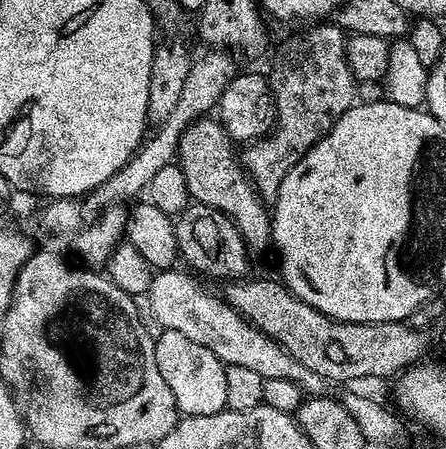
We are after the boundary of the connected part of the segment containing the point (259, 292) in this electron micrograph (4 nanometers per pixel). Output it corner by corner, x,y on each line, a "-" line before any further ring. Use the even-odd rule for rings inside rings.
237,279
226,284
223,297
235,312
309,367
326,383
357,381
360,377
389,377
416,365
429,349
429,333
403,321
351,323
336,321
299,300
280,280

